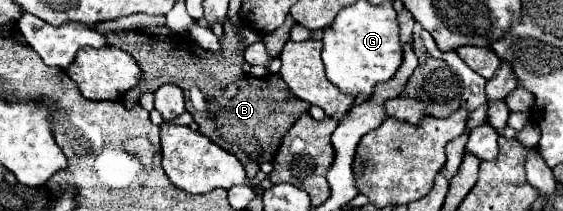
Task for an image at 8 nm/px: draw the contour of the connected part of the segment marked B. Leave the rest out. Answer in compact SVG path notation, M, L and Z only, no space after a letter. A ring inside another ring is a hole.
M225 22L225 34L223 34L223 38L221 38L221 50L219 50L219 52L203 50L203 48L197 46L191 38L183 38L183 36L179 36L179 34L173 34L171 40L159 40L159 42L155 42L155 38L151 38L151 36L141 36L141 34L135 32L135 30L125 30L125 32L111 32L111 34L107 34L109 46L121 48L121 50L125 50L127 54L131 54L131 56L137 60L137 64L141 66L143 74L145 74L143 80L141 80L141 84L139 84L139 88L137 88L135 92L127 92L127 96L123 98L123 104L125 104L127 108L133 108L133 106L139 102L139 94L143 94L143 92L155 92L155 90L157 90L159 86L163 86L165 82L167 82L167 84L177 84L177 86L185 92L185 98L187 98L191 86L199 88L201 94L203 94L203 98L205 98L205 102L207 102L209 112L197 112L197 110L191 106L191 102L187 102L187 110L193 114L193 120L199 124L199 132L203 132L203 134L205 134L209 140L213 140L217 146L221 146L223 150L231 152L233 156L237 156L237 158L241 160L241 164L243 164L243 168L245 168L249 180L253 180L253 178L257 176L259 166L261 166L263 162L271 162L271 160L273 160L273 152L271 152L269 148L275 148L275 146L281 142L281 138L283 138L283 134L287 132L287 128L299 118L299 114L309 110L309 104L307 104L307 102L303 102L303 100L299 100L299 98L295 98L295 96L289 96L287 84L285 84L277 74L265 76L265 78L255 78L255 76L243 72L243 68L241 68L241 64L243 64L243 48L245 48L247 44L259 42L259 40L261 40L261 36L259 36L255 30L251 30L251 28L247 28L247 26L239 26L239 28L237 28L237 26L233 26L231 22Z

